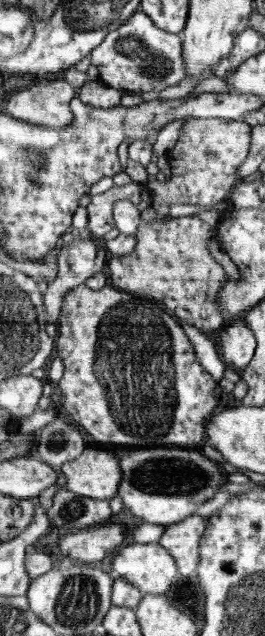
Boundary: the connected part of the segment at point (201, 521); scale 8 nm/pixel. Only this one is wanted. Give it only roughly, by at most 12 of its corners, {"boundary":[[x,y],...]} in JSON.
{"boundary":[[208,517],[166,525],[159,538],[182,576],[198,570]]}

